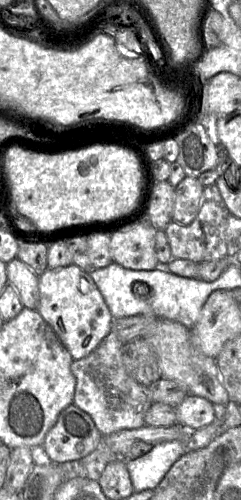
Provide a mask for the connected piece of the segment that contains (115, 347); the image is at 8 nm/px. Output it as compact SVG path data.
M111 330L88 356L73 360L70 366L76 379L73 405L86 412L102 435L145 425L145 415L152 402L147 386L138 383L123 362L123 347Z

